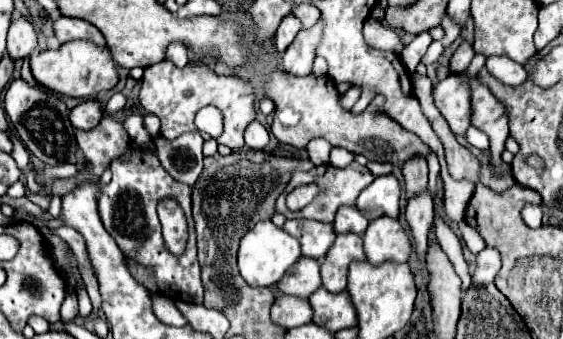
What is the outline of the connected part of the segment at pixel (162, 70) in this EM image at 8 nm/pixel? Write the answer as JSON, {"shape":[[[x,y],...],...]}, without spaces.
{"shape":[[[164,61],[144,69],[142,89],[140,89],[140,105],[160,117],[162,127],[160,135],[168,141],[180,137],[182,133],[196,131],[194,115],[206,107],[214,105],[224,115],[224,131],[218,137],[218,143],[228,145],[230,149],[244,149],[244,129],[254,119],[254,91],[248,83],[238,81],[236,77],[216,77],[208,67],[184,67],[178,69],[174,63]]]}

